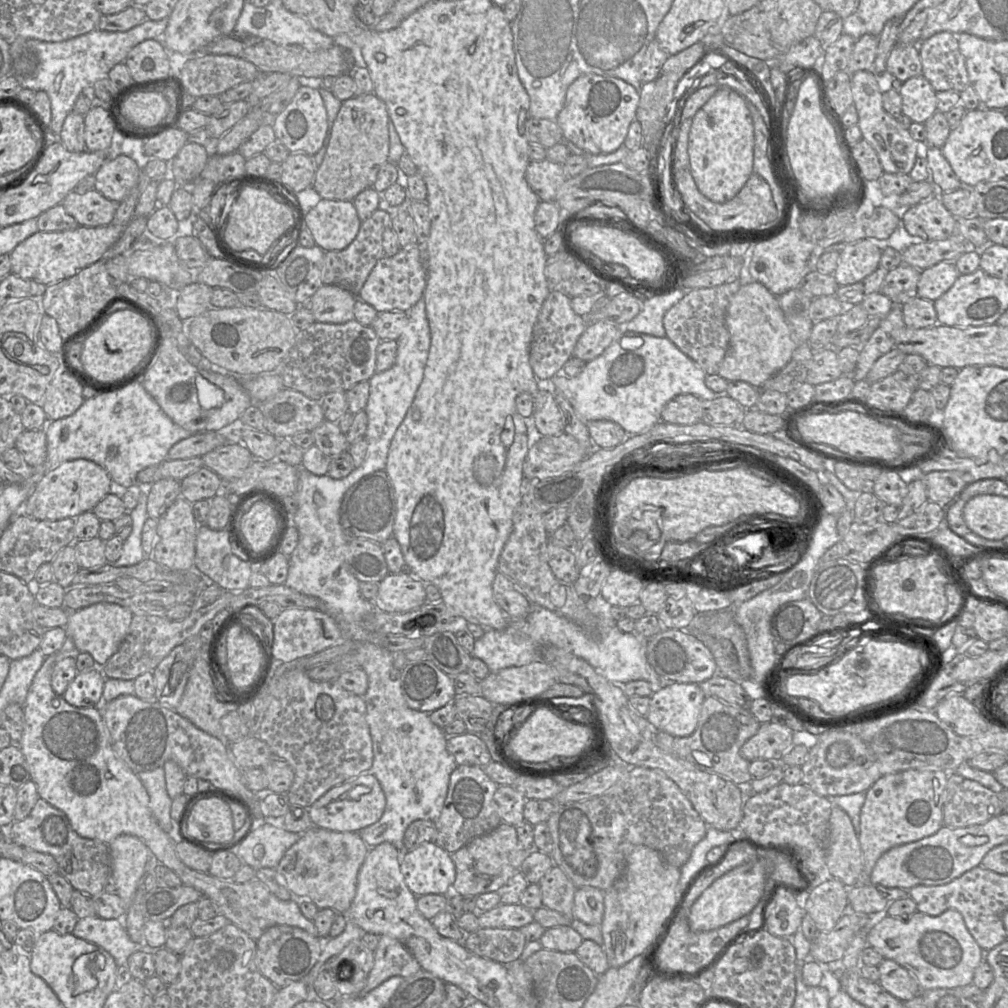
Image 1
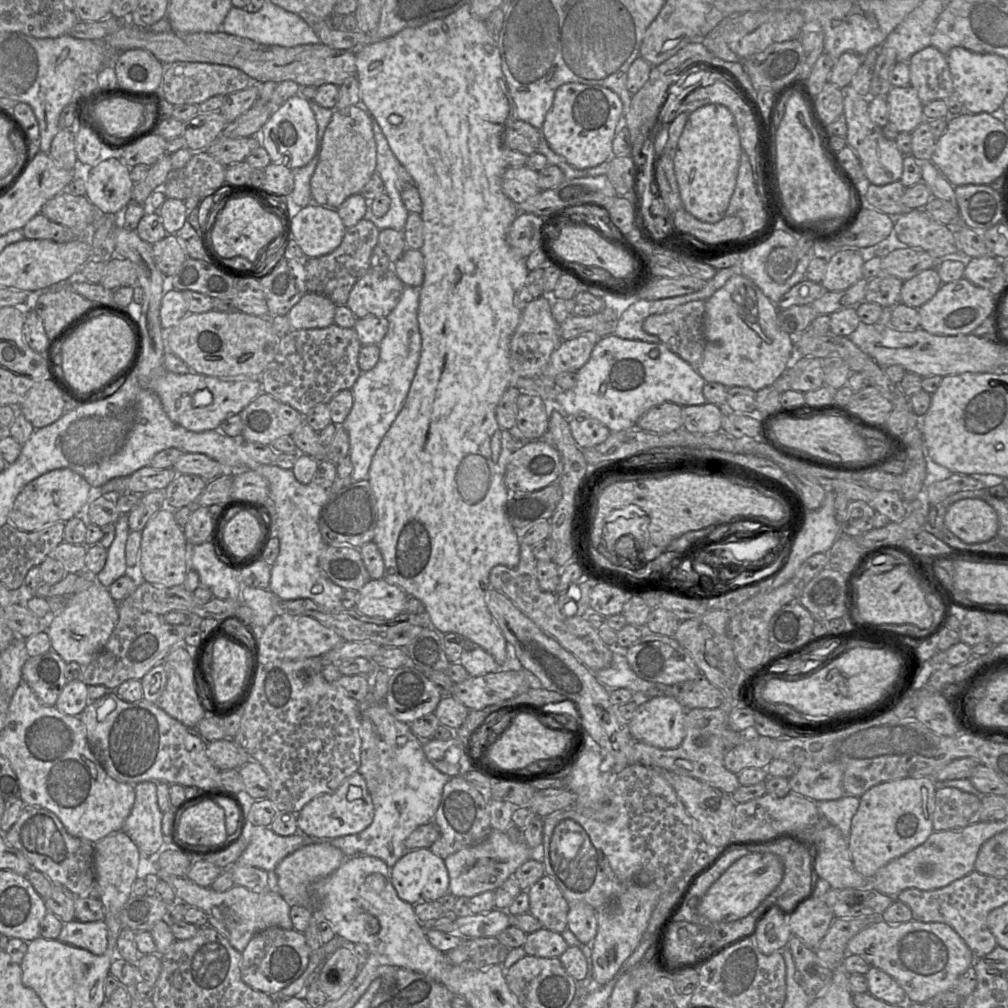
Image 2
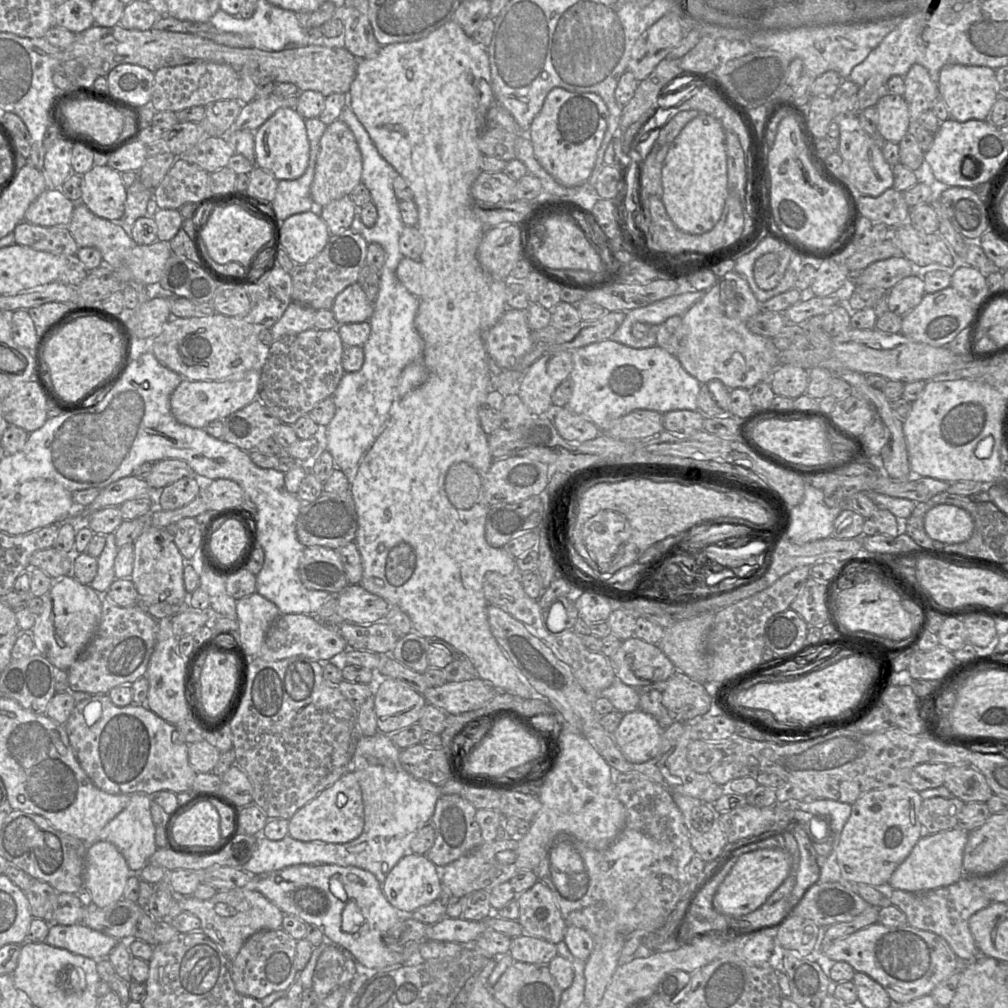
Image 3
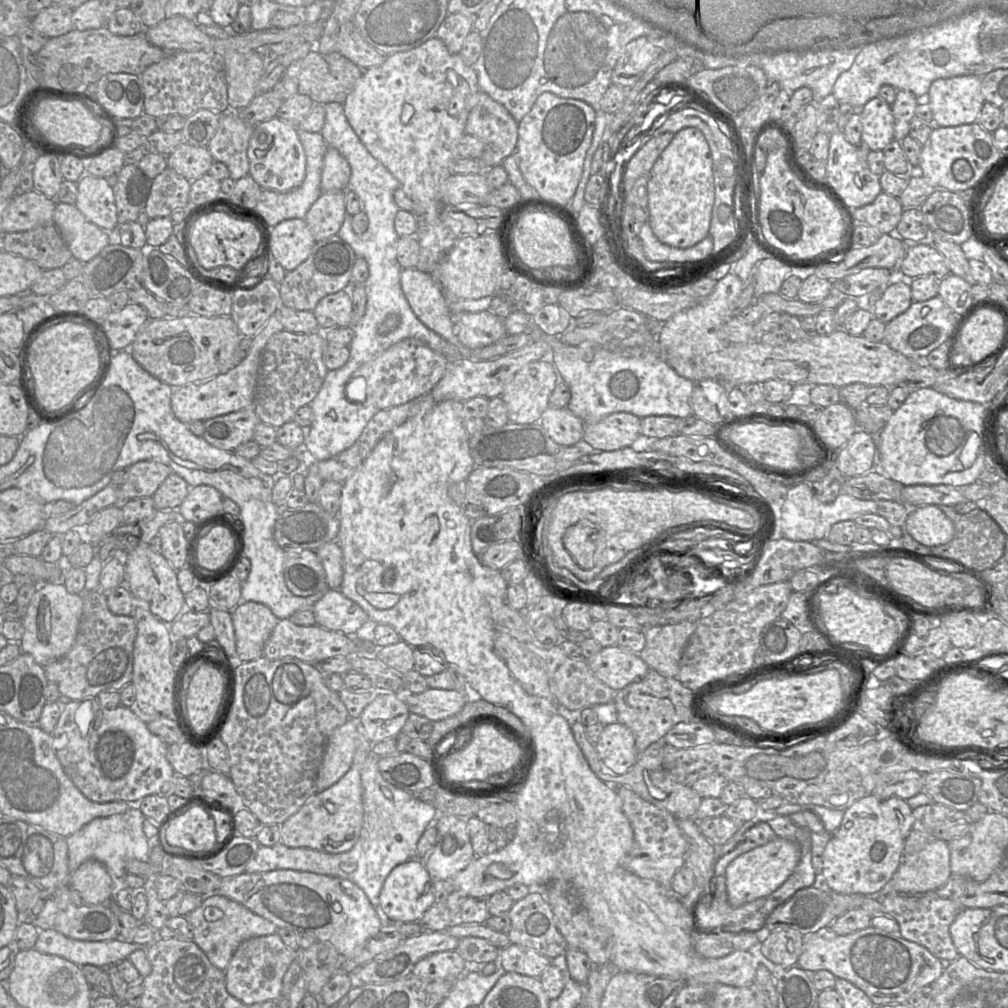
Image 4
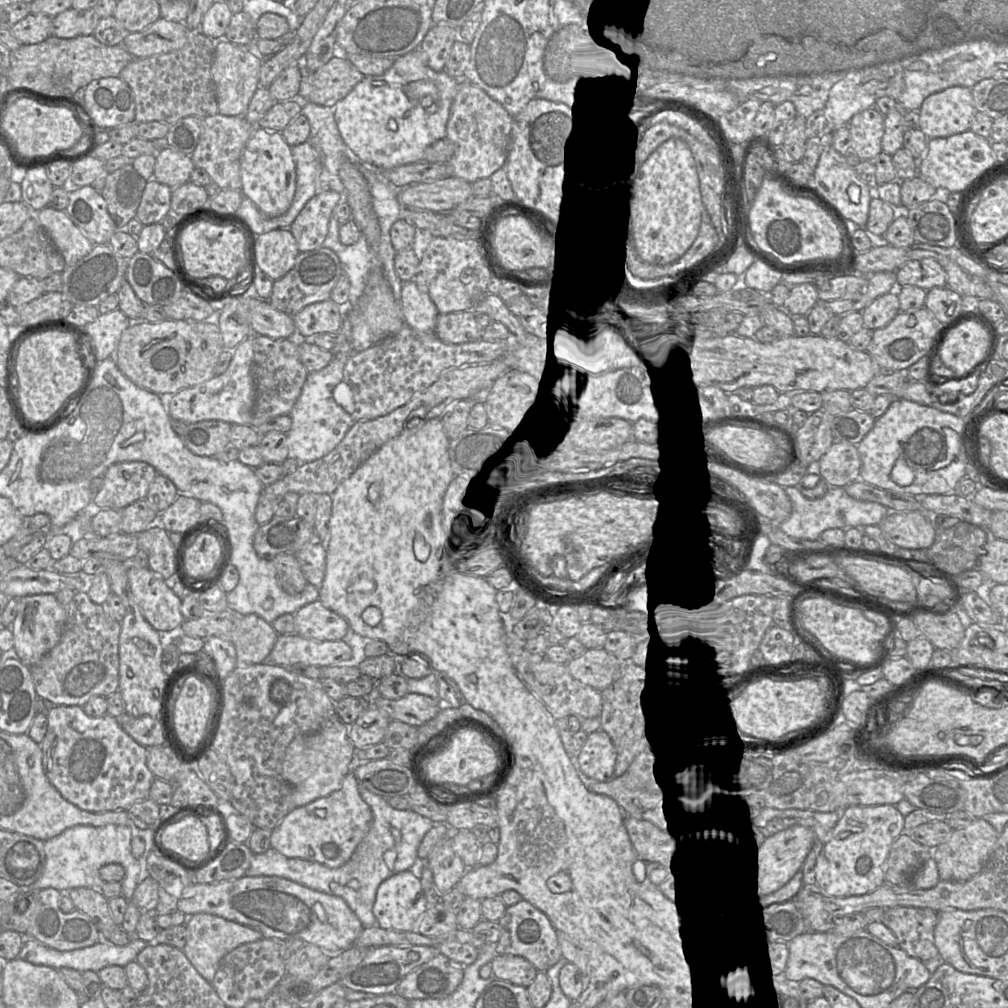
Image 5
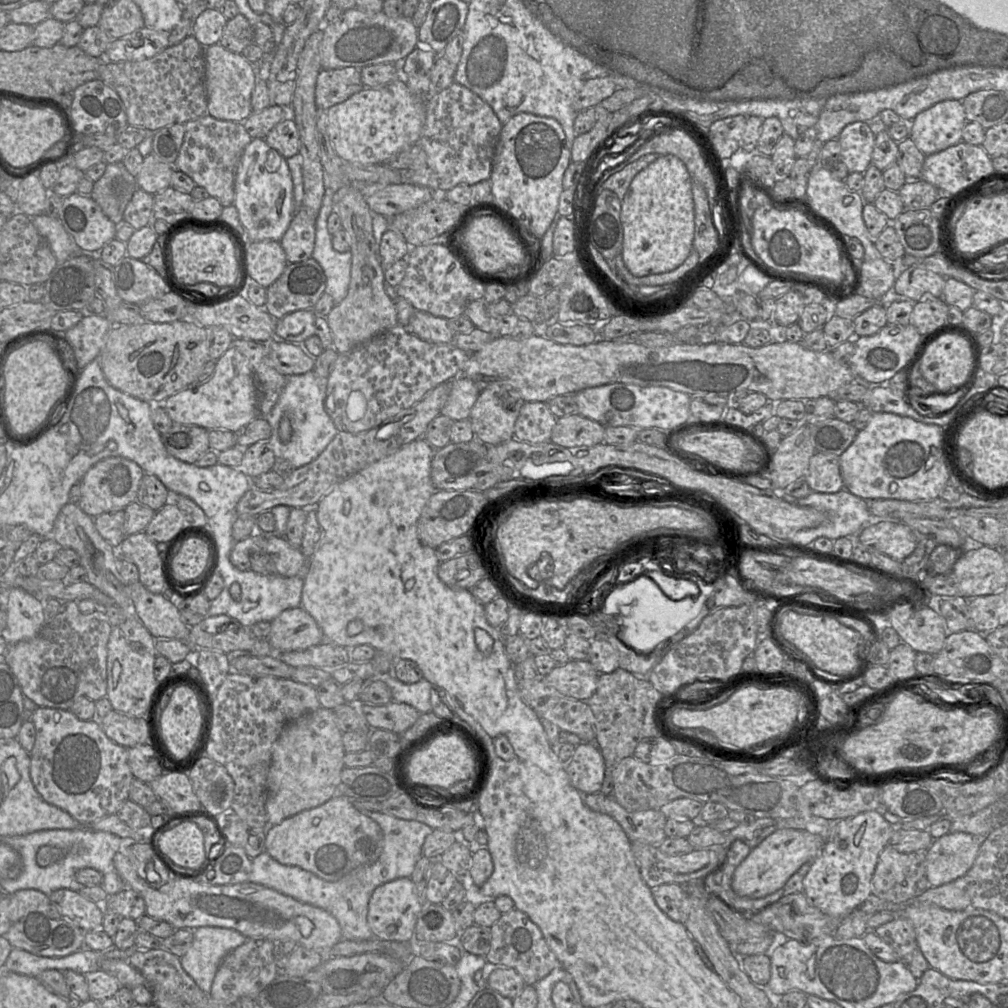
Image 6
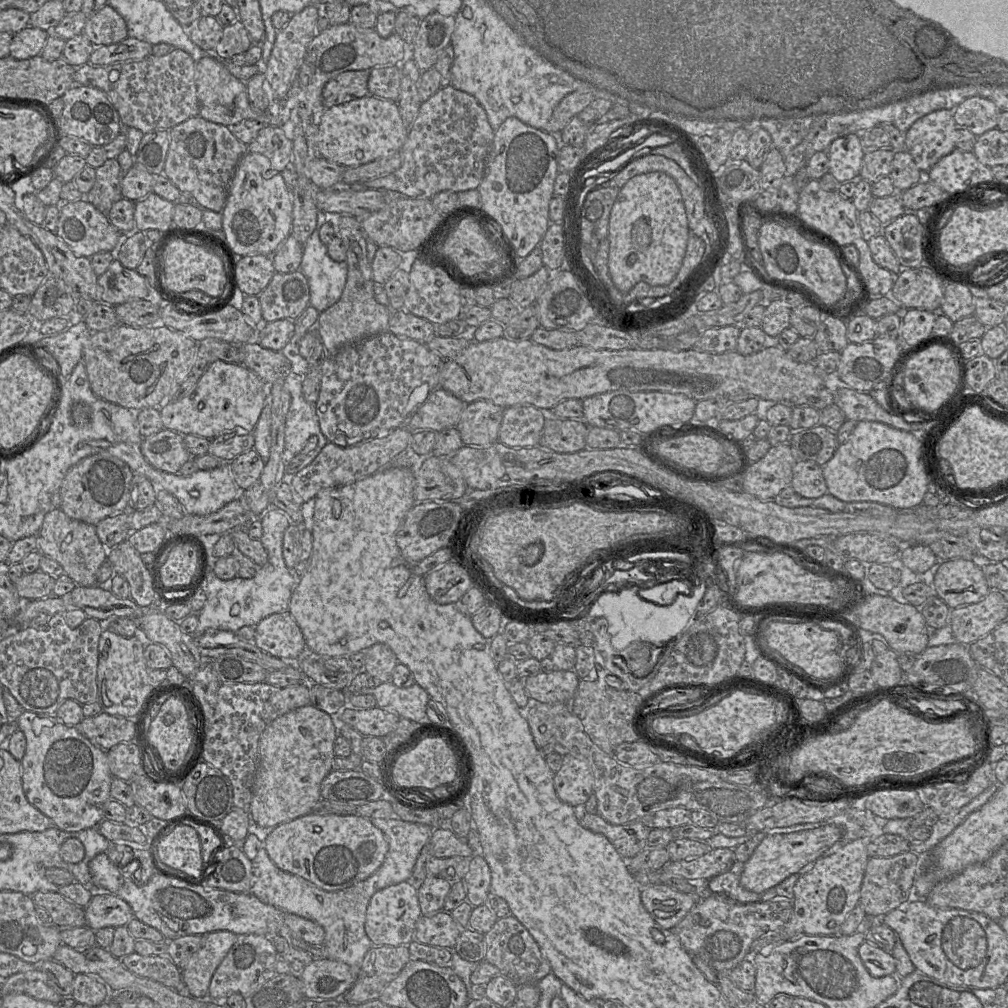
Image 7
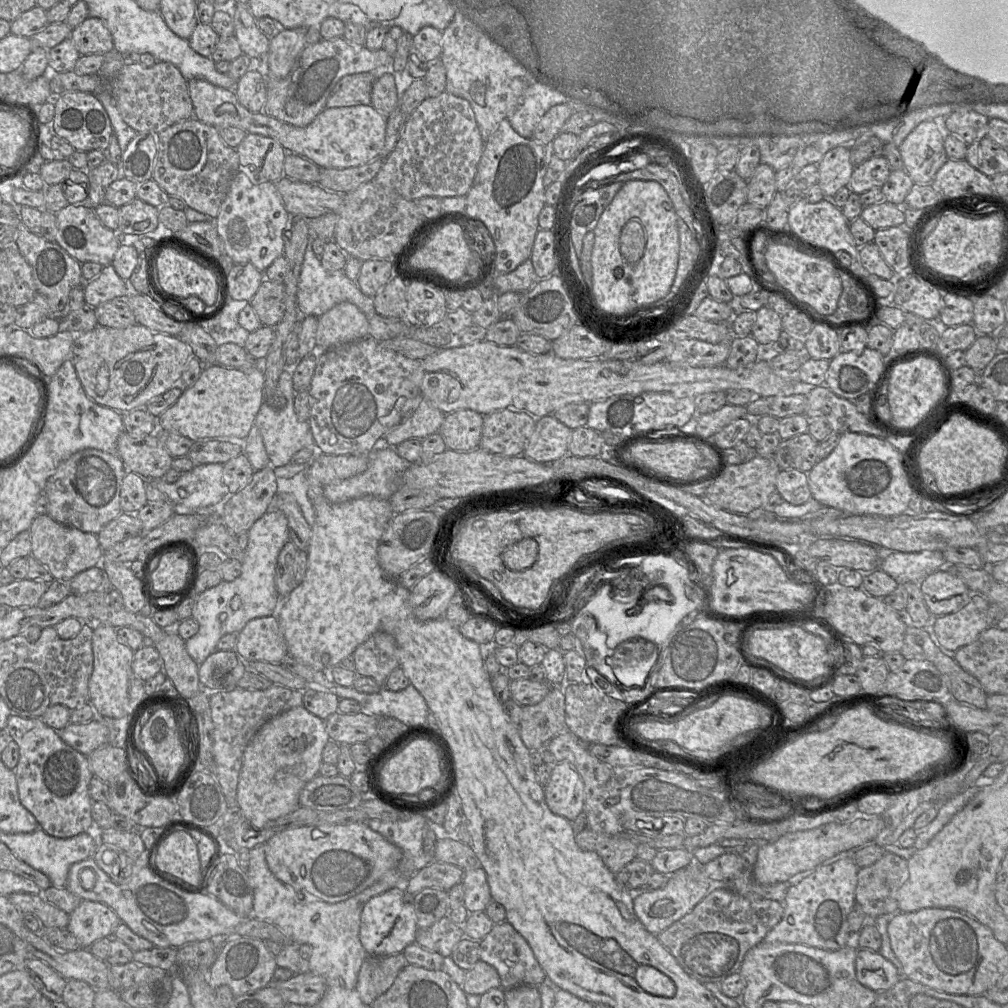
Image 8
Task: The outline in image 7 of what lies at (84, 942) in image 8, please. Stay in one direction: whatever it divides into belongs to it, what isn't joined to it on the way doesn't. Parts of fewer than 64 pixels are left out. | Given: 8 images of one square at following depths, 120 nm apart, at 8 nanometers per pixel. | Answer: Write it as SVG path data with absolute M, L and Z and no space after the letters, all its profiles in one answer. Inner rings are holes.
M111 893L94 894L84 911L86 926L94 931L104 927L126 926L134 918L130 905Z

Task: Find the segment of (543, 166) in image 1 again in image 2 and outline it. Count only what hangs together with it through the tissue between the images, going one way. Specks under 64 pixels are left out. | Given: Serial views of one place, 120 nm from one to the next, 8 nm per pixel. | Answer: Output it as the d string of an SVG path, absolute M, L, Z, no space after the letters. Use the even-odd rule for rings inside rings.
M526 166L508 168L502 176L503 193L515 204L537 195L540 192L537 185L538 172Z

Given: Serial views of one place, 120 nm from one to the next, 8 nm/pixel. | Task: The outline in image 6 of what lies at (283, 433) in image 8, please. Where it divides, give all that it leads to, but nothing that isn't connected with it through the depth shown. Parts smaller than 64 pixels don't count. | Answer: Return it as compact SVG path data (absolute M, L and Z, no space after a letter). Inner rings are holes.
M314 371L289 376L277 403L265 416L271 426L269 442L276 458L288 460L295 469L316 459L339 432L325 408L327 385L328 378L320 377ZM285 419L290 421L292 428L292 436L287 443L280 435L280 426Z

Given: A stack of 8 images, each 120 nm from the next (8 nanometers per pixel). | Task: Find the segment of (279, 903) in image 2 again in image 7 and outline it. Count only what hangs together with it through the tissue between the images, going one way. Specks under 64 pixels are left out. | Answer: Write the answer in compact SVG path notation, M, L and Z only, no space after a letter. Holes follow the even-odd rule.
M225 930L202 935L201 947L181 968L187 993L193 997L209 996L209 985L217 967L223 961L238 935Z

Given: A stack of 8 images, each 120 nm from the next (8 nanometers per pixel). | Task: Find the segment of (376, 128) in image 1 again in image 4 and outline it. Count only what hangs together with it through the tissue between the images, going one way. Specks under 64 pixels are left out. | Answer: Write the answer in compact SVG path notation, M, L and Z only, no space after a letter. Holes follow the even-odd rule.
M328 147L323 158L321 191L345 191L350 176L351 169L347 160L338 150Z

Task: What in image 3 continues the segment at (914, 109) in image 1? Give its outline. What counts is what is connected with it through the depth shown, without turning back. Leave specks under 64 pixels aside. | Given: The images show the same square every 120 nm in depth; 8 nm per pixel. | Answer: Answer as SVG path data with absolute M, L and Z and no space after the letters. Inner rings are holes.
M884 94L875 107L878 112L877 132L886 142L898 143L908 133L910 124L903 95Z

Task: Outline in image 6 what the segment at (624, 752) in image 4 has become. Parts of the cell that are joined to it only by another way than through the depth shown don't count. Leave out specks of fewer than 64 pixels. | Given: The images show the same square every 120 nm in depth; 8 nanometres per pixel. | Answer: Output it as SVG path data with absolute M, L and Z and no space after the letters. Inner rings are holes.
M595 743L576 746L566 768L570 782L582 795L599 792L605 777L605 761Z

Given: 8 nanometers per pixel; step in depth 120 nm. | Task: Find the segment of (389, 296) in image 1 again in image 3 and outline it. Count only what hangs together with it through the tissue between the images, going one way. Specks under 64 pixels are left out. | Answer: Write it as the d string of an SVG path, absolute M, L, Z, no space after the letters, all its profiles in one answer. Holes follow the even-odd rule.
M354 283L336 296L331 311L339 325L362 323L372 316L374 303L368 300L360 285Z

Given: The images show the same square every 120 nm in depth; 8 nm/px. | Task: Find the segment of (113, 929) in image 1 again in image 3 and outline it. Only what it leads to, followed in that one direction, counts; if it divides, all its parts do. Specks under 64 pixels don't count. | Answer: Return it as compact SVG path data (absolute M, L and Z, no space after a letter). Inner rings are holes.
M51 924L45 943L95 961L107 959L119 940L84 924Z

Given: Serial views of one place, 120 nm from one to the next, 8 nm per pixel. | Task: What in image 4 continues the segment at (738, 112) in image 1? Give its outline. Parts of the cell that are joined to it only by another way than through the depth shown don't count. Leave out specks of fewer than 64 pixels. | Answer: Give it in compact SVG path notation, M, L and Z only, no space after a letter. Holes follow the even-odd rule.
M688 127L674 136L650 171L647 192L650 226L661 243L688 248L708 236L715 185L710 149L700 130Z

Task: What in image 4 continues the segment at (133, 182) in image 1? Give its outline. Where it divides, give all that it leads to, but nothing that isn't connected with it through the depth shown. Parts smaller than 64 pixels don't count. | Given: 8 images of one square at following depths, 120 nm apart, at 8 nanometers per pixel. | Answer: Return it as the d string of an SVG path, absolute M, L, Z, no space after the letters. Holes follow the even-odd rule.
M84 174L78 183L76 207L92 223L112 232L118 225L113 187L106 178Z

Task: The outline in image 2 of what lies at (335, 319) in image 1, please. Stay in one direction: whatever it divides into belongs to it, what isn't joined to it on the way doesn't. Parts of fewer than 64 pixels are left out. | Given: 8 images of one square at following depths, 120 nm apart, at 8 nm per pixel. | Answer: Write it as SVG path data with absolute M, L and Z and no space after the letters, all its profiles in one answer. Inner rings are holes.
M308 292L286 316L292 330L321 329L334 324L336 308L330 298Z

